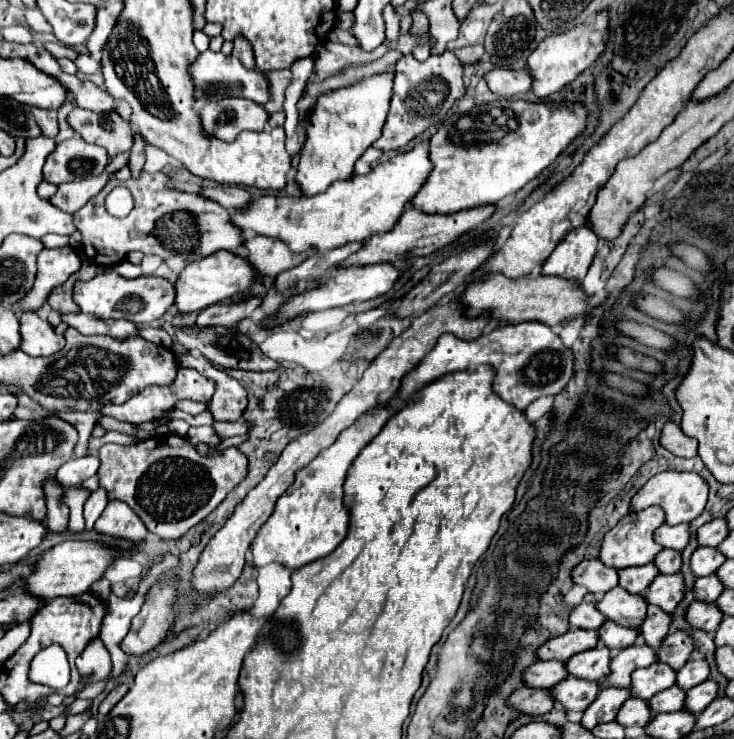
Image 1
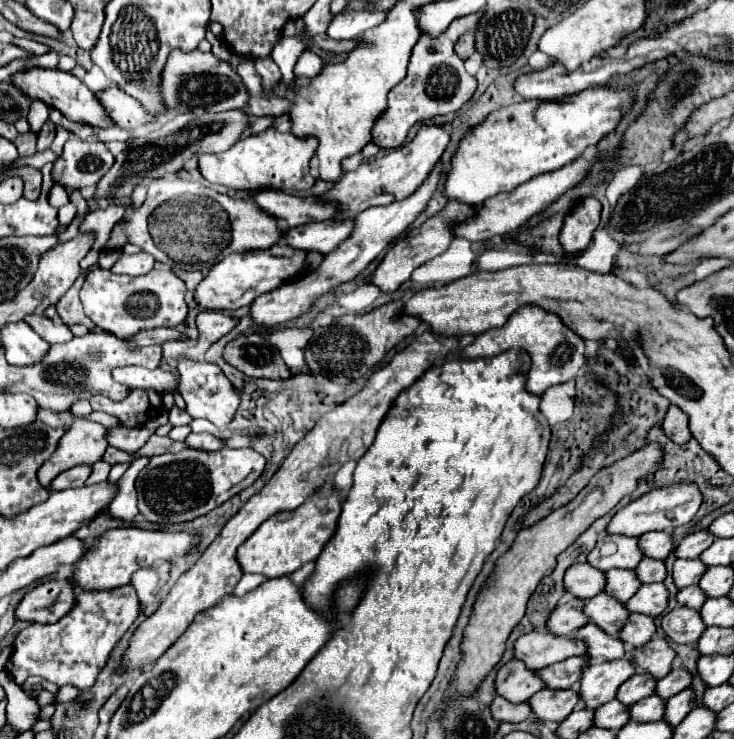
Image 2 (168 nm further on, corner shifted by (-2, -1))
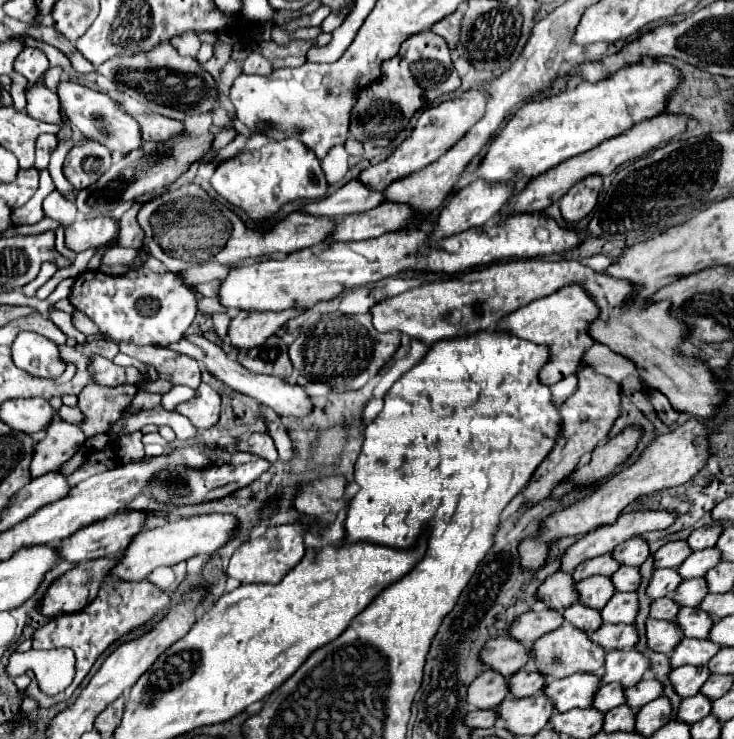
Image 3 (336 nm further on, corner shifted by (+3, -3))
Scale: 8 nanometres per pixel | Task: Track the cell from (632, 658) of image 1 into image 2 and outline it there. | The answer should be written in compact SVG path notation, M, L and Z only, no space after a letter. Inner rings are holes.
M627 658L615 660L611 664L589 664L583 668L579 678L579 698L585 708L599 708L599 704L613 700L619 684L623 684L633 674L635 668L631 668Z

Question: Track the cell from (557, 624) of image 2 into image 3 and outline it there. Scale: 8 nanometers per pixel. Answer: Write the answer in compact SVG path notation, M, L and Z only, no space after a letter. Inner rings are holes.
M546 608L542 612L526 612L522 614L510 628L510 636L520 640L526 646L532 646L542 634L548 634L552 630L558 630L562 626L562 612Z

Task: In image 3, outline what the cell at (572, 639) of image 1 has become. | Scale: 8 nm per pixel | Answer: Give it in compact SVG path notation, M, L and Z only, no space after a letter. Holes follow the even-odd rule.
M494 638L486 642L482 660L504 678L510 678L510 674L516 674L532 660L532 648L518 642L516 638Z

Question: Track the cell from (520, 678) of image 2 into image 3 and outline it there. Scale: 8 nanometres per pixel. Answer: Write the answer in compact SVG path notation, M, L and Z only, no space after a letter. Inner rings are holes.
M484 670L470 686L468 686L468 702L474 708L498 708L502 700L510 694L510 682L502 678L496 670Z

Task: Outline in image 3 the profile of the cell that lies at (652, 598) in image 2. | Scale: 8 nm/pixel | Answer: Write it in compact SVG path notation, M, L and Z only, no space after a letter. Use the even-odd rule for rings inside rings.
M616 592L614 598L602 608L602 620L610 624L634 624L640 610L636 592Z

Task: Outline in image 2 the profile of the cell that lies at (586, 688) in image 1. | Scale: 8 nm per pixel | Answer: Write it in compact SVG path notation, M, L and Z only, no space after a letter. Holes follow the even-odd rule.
M541 690L533 694L527 704L531 714L541 722L563 722L579 702L575 690Z

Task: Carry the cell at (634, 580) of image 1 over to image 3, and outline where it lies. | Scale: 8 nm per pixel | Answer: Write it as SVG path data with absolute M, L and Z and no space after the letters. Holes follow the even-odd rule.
M594 576L594 578L586 578L582 582L576 582L576 590L580 594L582 604L586 604L590 608L598 608L598 610L602 610L602 606L606 606L606 602L616 592L610 578L602 578L602 576Z

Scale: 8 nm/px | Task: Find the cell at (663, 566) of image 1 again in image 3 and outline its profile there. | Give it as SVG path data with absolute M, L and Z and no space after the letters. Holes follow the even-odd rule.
M622 566L622 568L618 568L618 570L614 572L612 582L614 582L616 590L620 590L620 592L638 590L638 586L640 586L640 582L642 582L640 568L636 568L636 566Z

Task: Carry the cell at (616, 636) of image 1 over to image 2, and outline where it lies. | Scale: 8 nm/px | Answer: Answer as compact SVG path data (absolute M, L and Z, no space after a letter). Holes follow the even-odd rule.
M585 624L579 630L575 630L569 638L581 640L587 646L587 662L609 662L609 660L619 660L625 656L623 642L619 638L607 636L601 628L595 628L595 624Z

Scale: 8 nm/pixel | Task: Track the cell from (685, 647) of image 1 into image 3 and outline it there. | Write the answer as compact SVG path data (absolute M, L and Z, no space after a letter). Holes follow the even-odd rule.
M636 648L630 650L610 650L606 654L606 674L602 682L618 682L624 688L636 686L642 680L644 672L650 668L650 658L638 652Z

